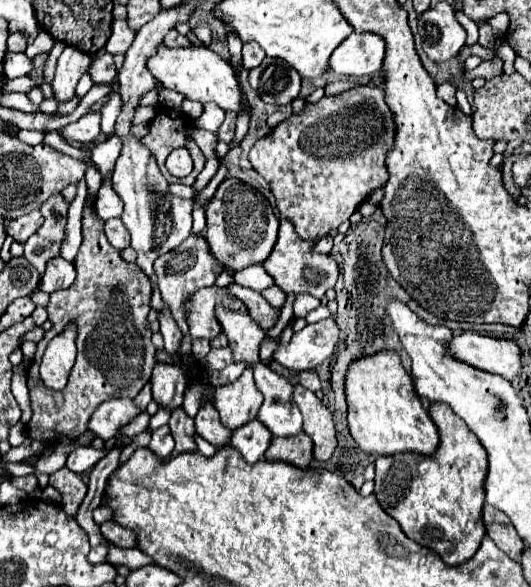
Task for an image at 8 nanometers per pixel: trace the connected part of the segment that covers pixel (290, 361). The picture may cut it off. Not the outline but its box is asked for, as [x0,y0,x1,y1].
[274,318,340,372]

